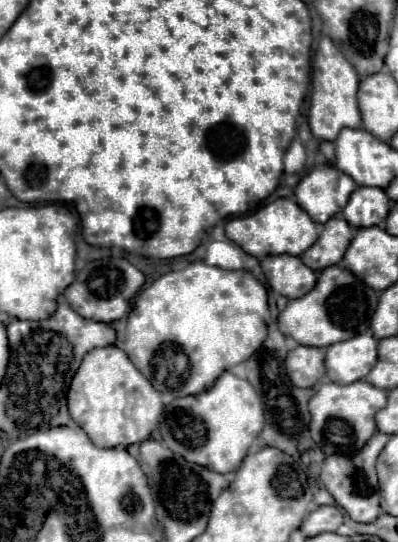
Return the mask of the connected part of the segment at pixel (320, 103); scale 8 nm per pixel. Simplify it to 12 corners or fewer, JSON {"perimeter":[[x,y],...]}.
{"perimeter":[[321,36],[311,78],[309,126],[333,140],[361,126],[359,76]]}

